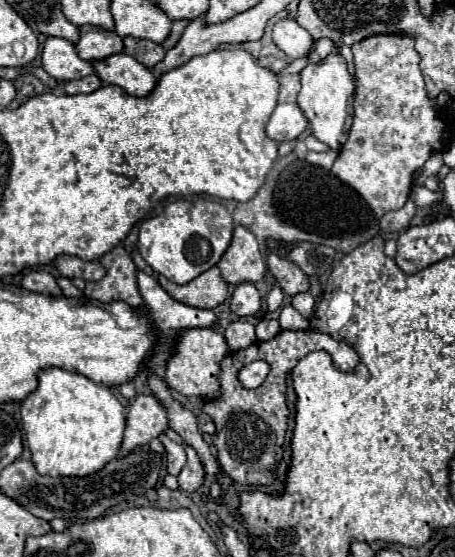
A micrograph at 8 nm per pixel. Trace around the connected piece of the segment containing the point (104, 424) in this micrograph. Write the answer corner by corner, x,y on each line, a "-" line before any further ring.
55,367
39,373
39,387
21,403
21,419
29,451
33,455
31,459
37,471
49,477
87,477
103,469
117,457
125,433
125,407
107,387
93,383
85,375

